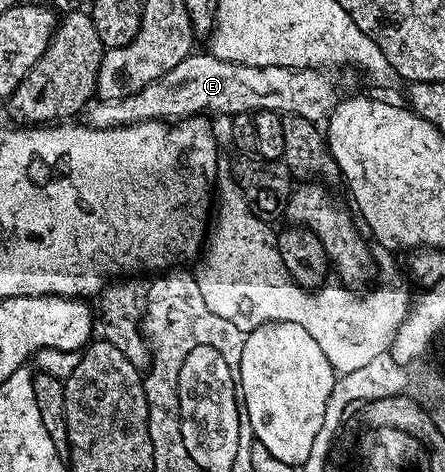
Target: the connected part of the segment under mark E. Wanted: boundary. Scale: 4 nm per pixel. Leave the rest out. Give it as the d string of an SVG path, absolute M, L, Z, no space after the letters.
M194 51L144 89L120 100L93 102L87 108L86 121L91 128L108 129L144 121L179 121L208 111L231 117L270 110L282 116L294 115L320 123L327 120L340 100L328 76L319 69L246 66L216 58L210 51Z

